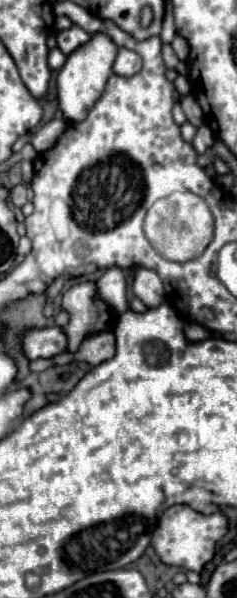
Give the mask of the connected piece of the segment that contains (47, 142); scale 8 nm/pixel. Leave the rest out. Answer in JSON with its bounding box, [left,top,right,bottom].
[31,119,67,151]

